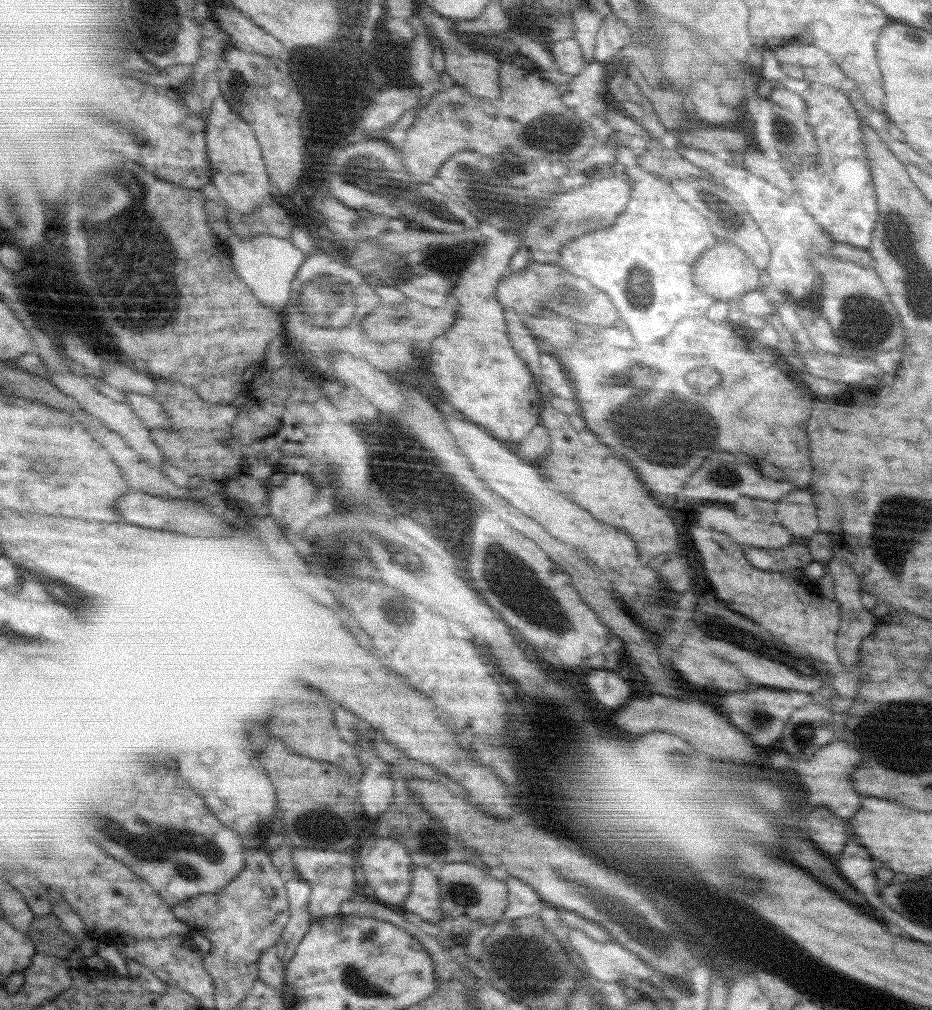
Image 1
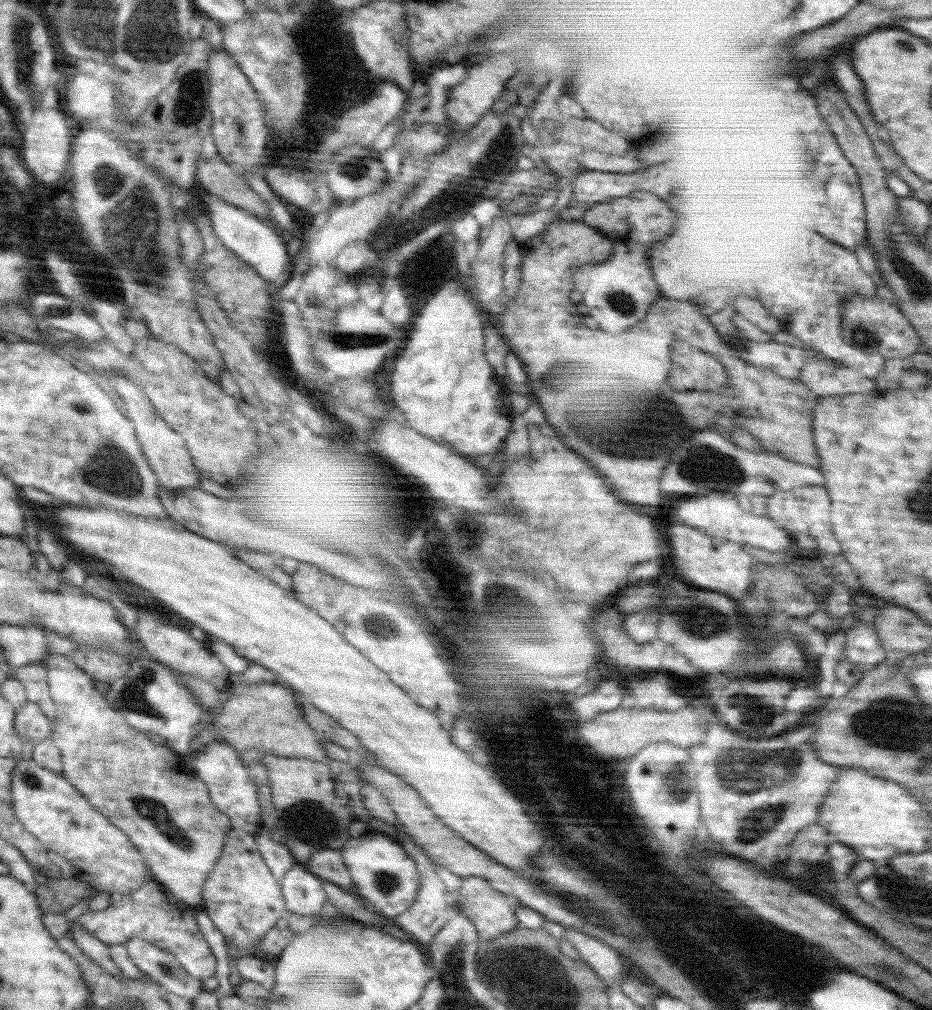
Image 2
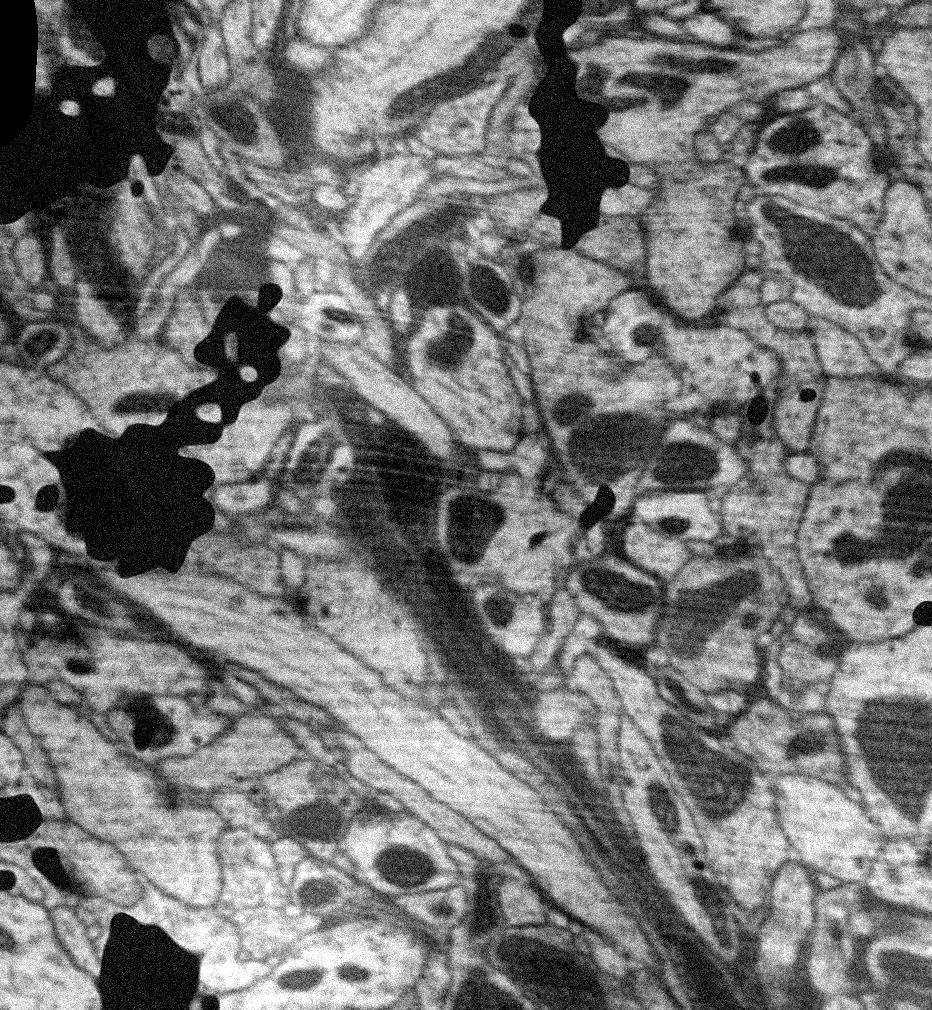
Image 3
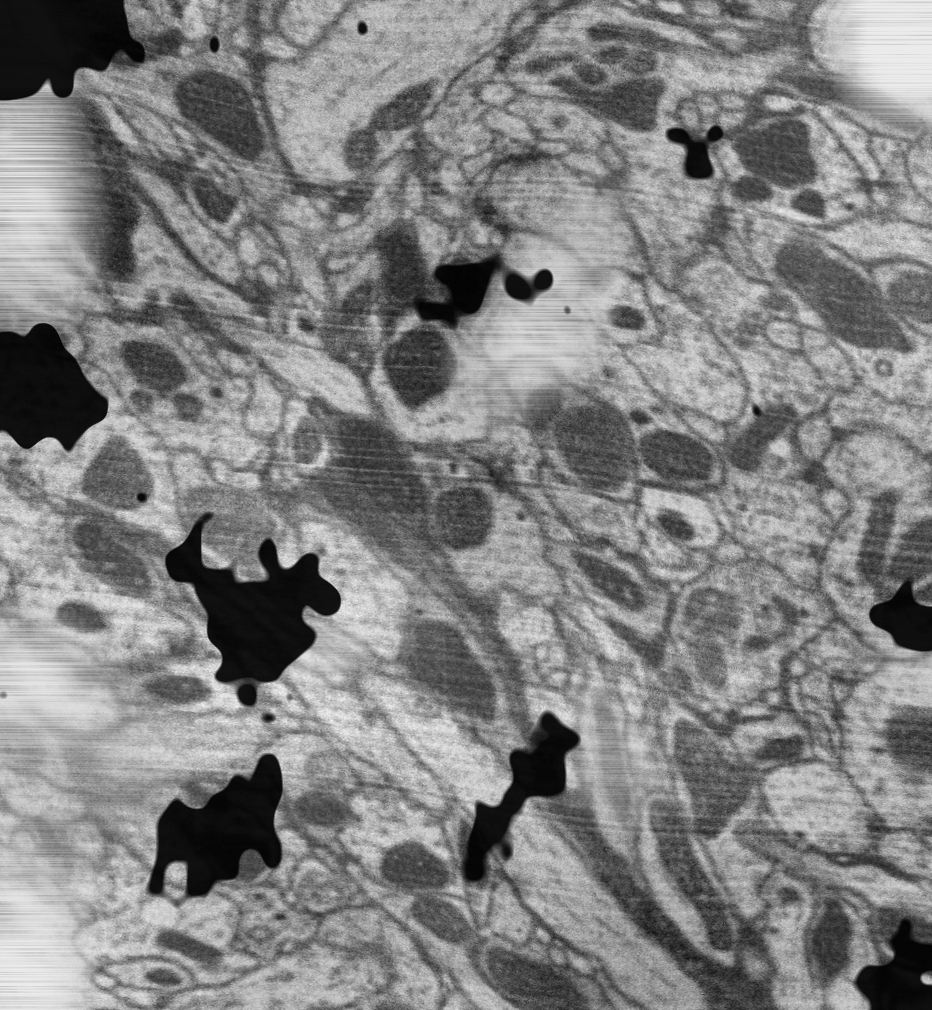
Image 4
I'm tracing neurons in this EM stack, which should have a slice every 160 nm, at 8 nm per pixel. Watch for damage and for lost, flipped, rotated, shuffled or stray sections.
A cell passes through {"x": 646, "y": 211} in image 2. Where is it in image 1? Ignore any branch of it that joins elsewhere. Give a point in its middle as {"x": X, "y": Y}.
{"x": 646, "y": 263}

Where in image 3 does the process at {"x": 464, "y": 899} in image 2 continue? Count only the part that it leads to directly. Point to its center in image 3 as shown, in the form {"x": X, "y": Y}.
{"x": 522, "y": 904}

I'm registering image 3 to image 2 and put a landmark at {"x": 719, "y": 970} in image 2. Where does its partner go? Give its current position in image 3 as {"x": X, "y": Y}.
{"x": 729, "y": 986}

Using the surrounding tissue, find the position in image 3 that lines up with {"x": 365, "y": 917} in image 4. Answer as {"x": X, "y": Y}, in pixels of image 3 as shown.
{"x": 361, "y": 919}

